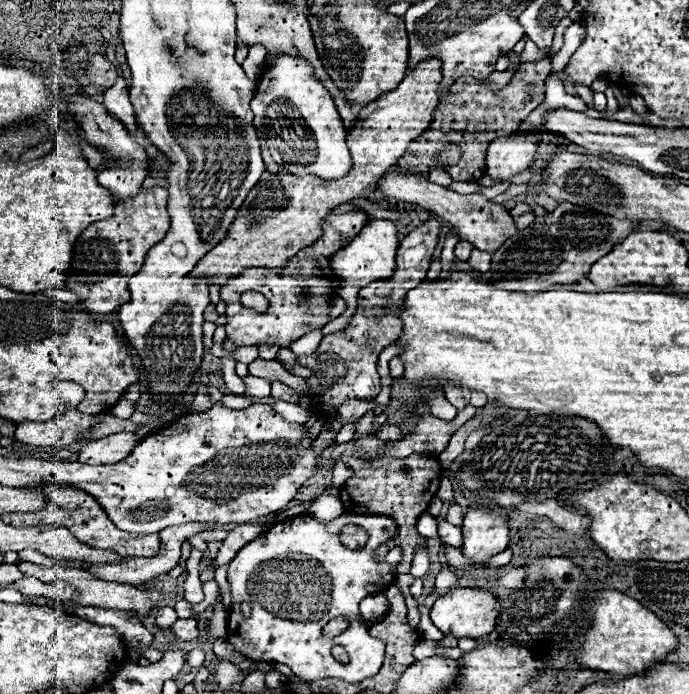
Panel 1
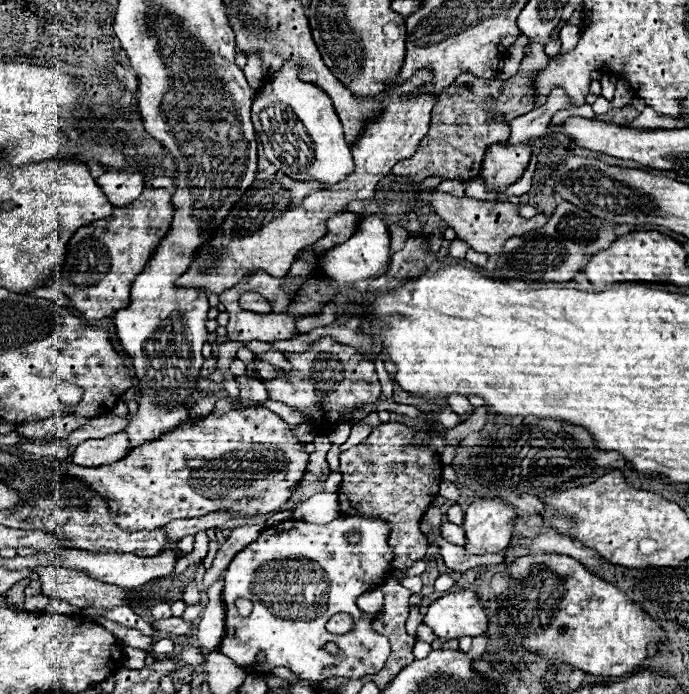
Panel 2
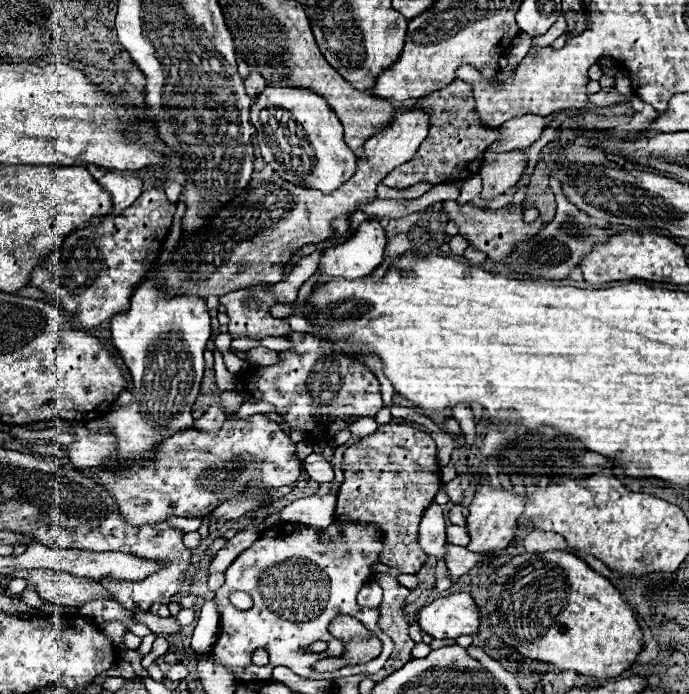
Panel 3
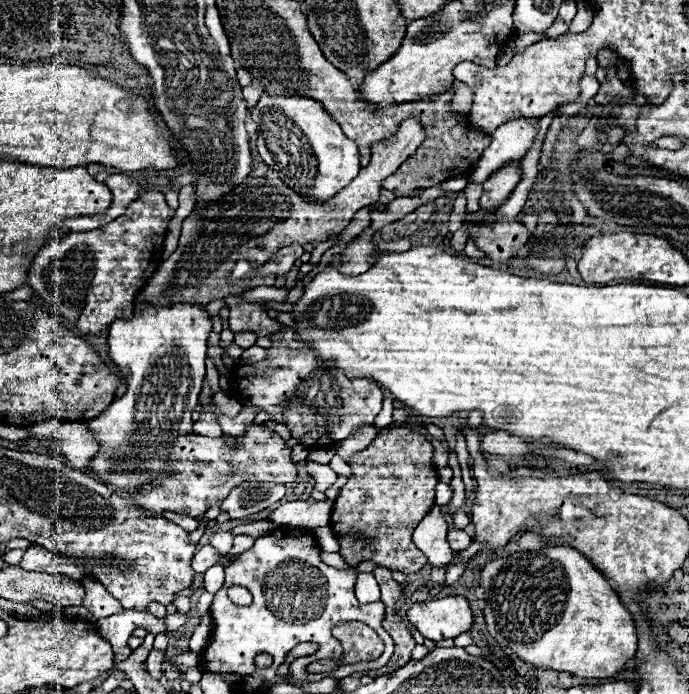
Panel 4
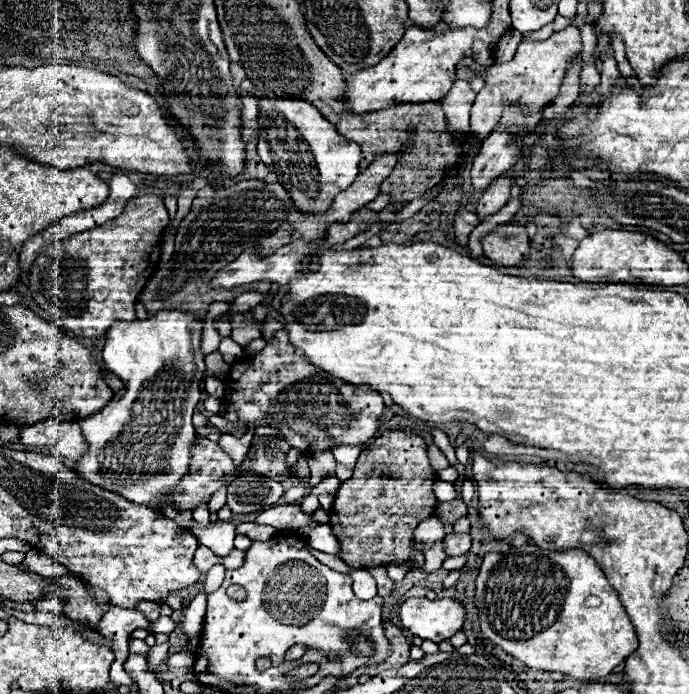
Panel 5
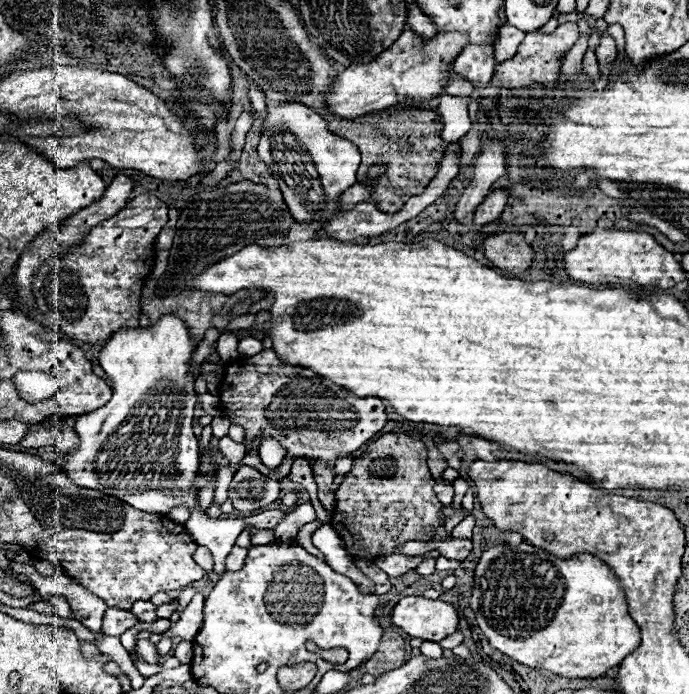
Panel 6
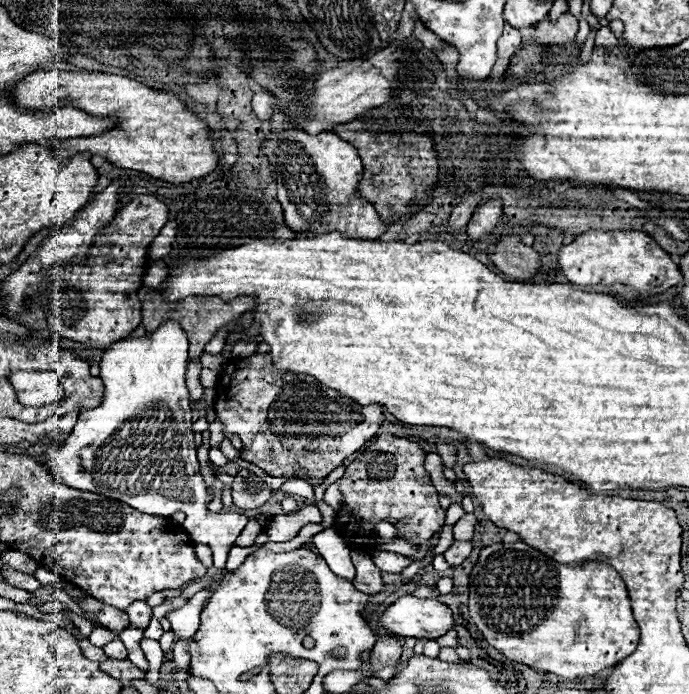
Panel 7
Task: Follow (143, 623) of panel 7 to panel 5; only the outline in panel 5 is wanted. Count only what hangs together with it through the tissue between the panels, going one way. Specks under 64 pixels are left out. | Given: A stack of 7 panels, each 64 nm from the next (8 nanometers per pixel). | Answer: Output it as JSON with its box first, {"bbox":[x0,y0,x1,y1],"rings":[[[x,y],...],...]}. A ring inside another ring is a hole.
{"bbox":[136,602,160,620],"rings":[[[156,602],[138,604],[136,610],[140,610],[148,620],[158,620],[158,618],[160,618],[160,604],[156,604]]]}

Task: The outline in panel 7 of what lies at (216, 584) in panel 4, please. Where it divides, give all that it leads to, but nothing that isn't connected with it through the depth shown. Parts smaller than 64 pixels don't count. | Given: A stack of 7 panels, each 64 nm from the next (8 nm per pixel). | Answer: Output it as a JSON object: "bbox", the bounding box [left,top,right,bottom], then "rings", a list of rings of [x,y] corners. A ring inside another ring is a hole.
{"bbox":[46,324,248,568],"rings":[[[162,324],[156,332],[142,338],[124,338],[112,344],[102,356],[100,378],[106,386],[100,406],[80,412],[74,430],[60,444],[52,444],[46,450],[46,466],[54,476],[58,476],[68,488],[96,492],[106,498],[126,502],[138,512],[168,518],[176,512],[186,512],[184,530],[196,544],[208,544],[214,552],[214,566],[224,568],[228,552],[238,538],[238,534],[248,524],[248,516],[222,510],[212,514],[208,506],[208,490],[200,474],[200,464],[196,458],[196,444],[192,436],[192,404],[188,400],[188,390],[184,382],[184,372],[188,364],[188,338],[184,330],[174,324]],[[104,448],[104,460],[96,460]]]}

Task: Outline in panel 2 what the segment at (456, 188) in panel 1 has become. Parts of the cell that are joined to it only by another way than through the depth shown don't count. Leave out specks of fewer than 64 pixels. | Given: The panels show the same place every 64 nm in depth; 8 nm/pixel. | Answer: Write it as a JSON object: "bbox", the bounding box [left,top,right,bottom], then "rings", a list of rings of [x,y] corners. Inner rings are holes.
{"bbox":[436,180,464,196],"rings":[[[444,180],[436,186],[436,190],[444,192],[444,194],[452,194],[452,196],[464,196],[464,182],[460,180]]]}

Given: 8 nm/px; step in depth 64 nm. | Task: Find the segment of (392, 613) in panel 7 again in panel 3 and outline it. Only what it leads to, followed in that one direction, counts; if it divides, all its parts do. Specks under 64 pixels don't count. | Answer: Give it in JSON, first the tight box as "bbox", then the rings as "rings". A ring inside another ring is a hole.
{"bbox":[416,594,480,640],"rings":[[[450,594],[426,604],[416,614],[420,628],[434,640],[474,634],[480,626],[480,614],[470,594]]]}

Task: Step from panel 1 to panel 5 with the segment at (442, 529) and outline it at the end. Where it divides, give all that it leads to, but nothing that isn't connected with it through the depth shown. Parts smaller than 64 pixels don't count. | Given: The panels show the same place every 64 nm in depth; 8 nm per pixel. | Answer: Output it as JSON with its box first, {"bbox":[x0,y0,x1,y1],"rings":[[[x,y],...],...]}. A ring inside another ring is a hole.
{"bbox":[444,534,472,556],"rings":[[[446,534],[444,536],[444,552],[448,556],[462,556],[470,550],[472,542],[468,534]]]}

